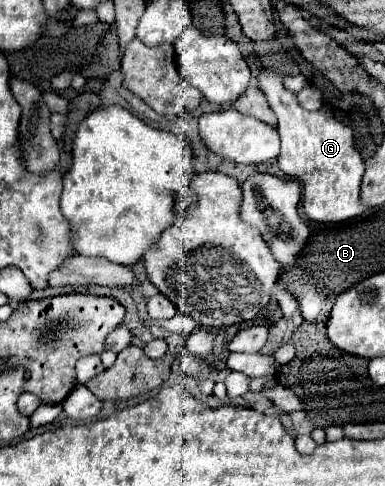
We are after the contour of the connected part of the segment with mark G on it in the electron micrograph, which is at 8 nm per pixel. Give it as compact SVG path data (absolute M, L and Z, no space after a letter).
M263 69L259 73L259 87L265 93L271 109L275 111L279 119L279 135L281 135L281 155L277 159L279 169L301 183L301 207L303 213L315 221L315 223L339 223L353 219L365 211L365 205L359 201L359 191L361 191L361 179L365 173L365 163L357 151L353 151L353 131L345 127L341 121L335 121L331 113L325 111L305 111L299 103L295 93L287 91L283 87L283 77L273 73L273 69Z

